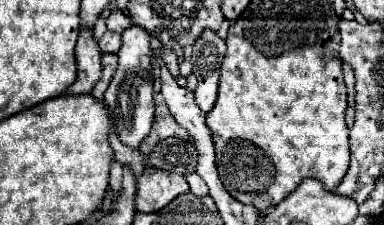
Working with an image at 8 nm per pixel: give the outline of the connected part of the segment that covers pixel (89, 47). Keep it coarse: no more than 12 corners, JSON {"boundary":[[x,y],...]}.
{"boundary":[[81,27],[77,79],[67,95],[91,93],[101,79],[101,51]]}

